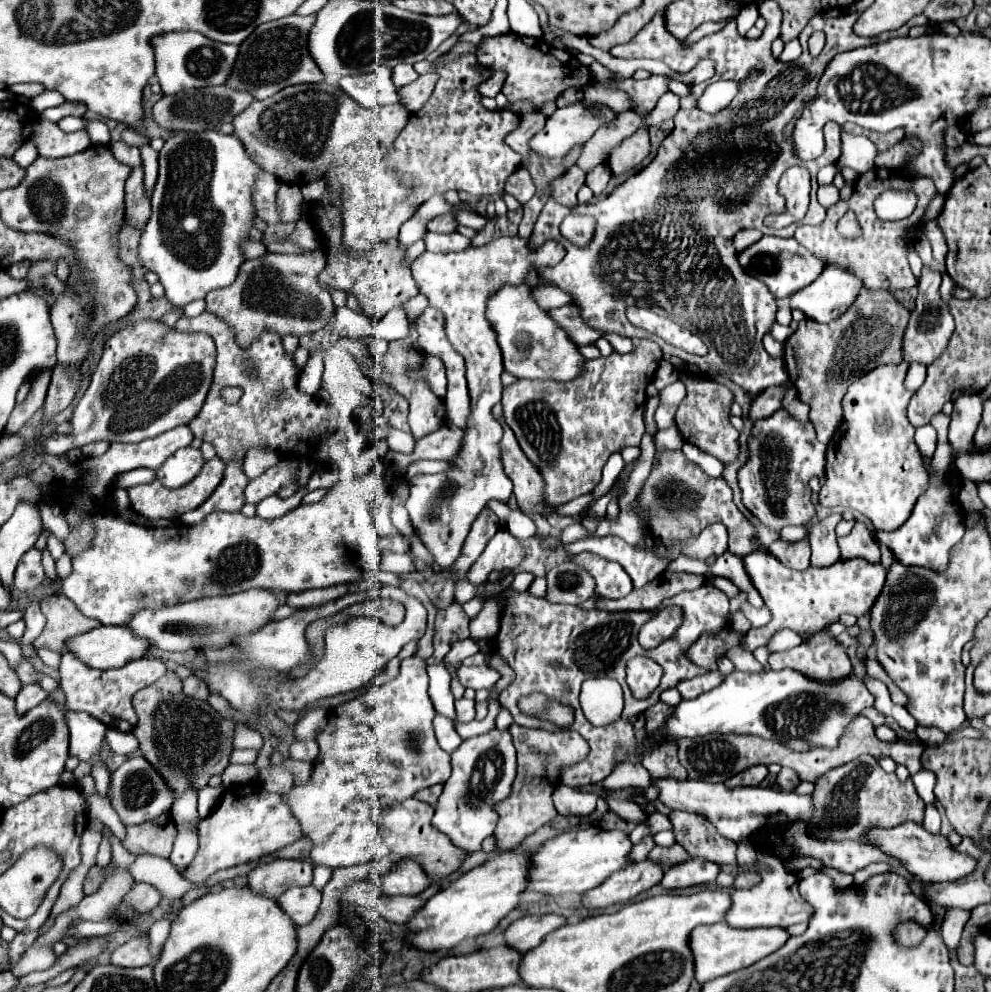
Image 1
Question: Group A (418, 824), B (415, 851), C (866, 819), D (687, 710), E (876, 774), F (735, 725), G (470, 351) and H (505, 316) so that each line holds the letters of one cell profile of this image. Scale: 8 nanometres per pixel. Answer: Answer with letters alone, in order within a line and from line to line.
A B
C E
D F
G
H

